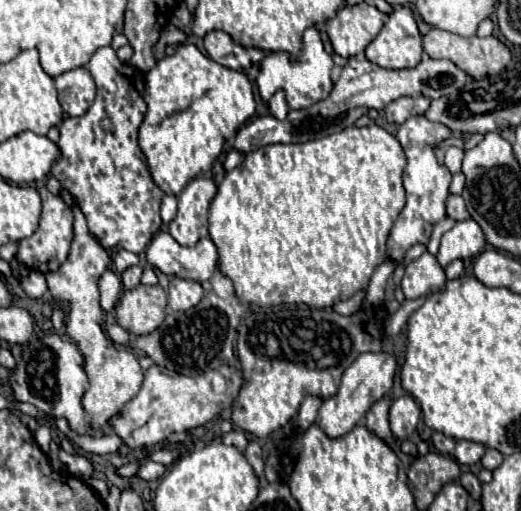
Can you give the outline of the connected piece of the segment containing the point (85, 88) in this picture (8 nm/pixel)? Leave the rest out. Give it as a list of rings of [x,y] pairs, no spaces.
[[[86,67],[66,71],[54,79],[58,89],[58,101],[66,115],[80,117],[94,101],[96,85]]]

